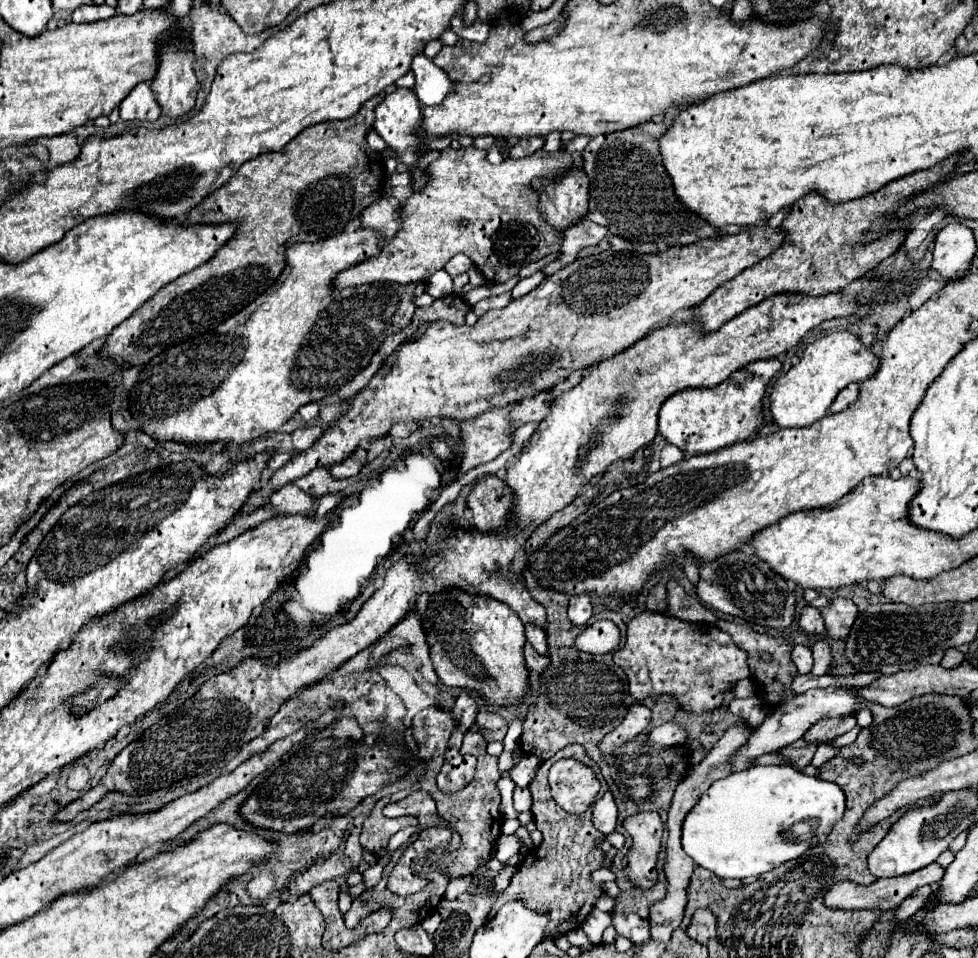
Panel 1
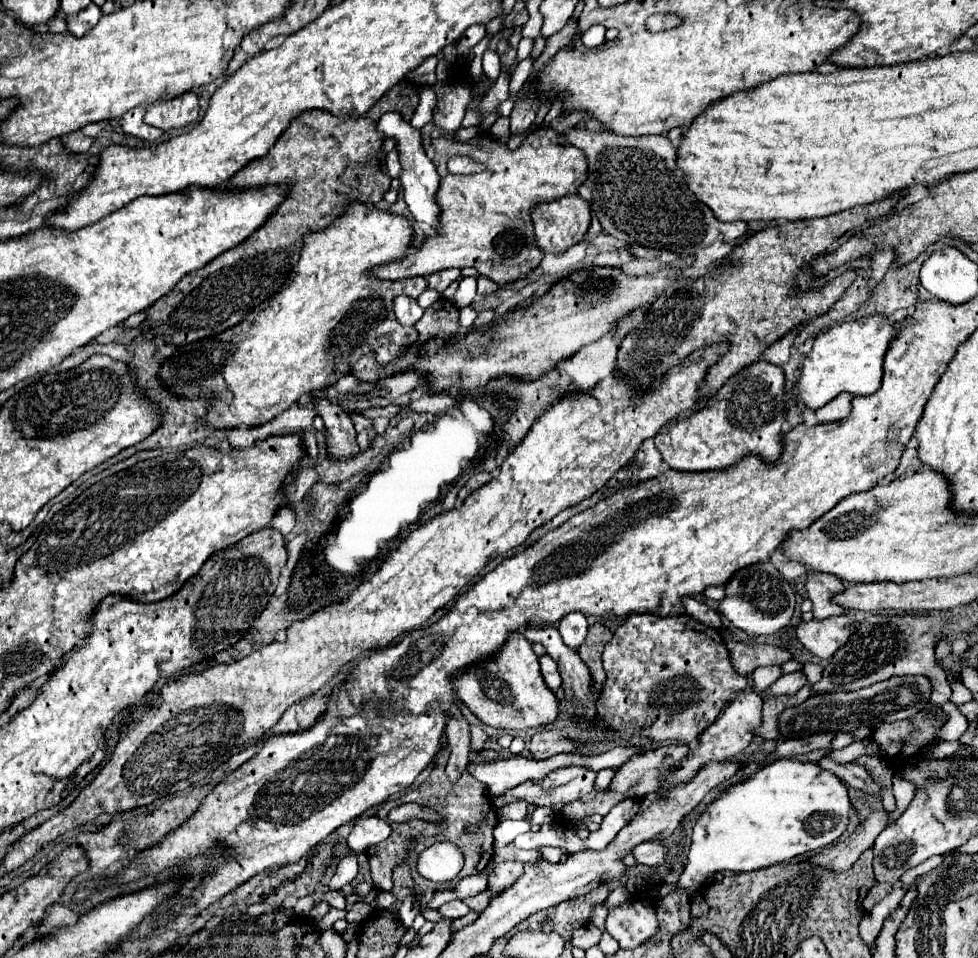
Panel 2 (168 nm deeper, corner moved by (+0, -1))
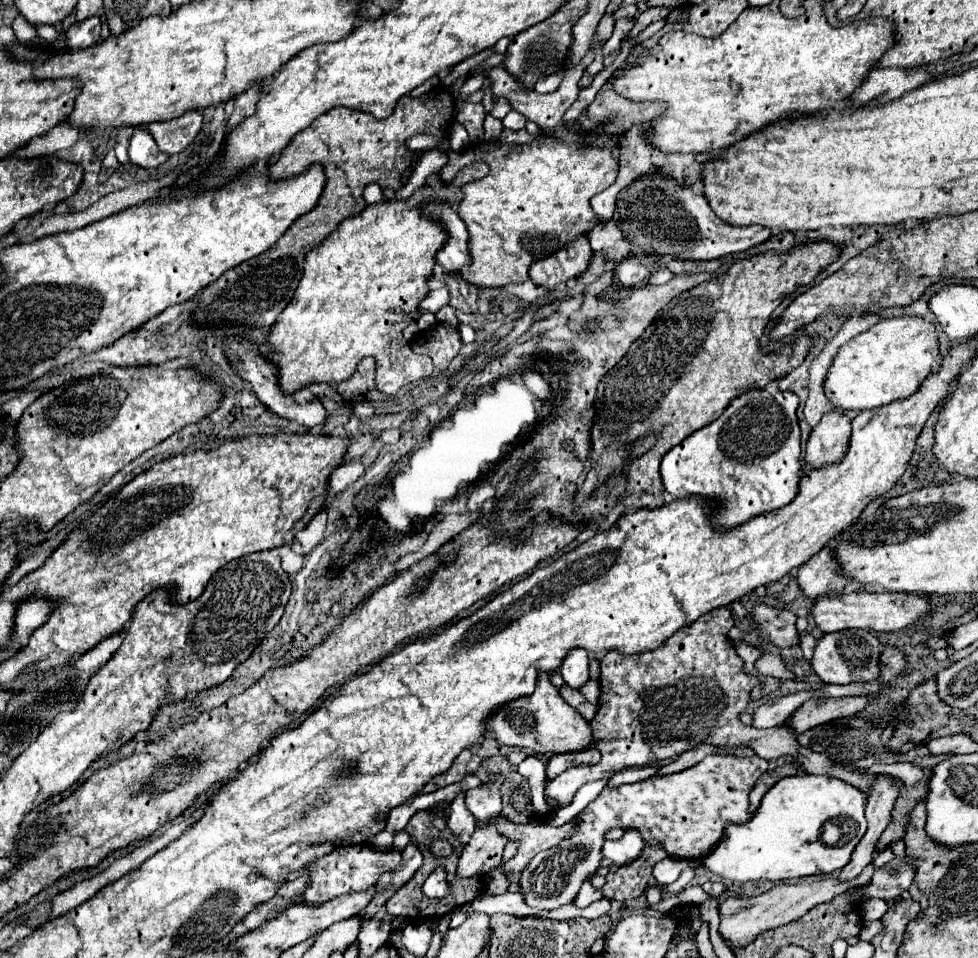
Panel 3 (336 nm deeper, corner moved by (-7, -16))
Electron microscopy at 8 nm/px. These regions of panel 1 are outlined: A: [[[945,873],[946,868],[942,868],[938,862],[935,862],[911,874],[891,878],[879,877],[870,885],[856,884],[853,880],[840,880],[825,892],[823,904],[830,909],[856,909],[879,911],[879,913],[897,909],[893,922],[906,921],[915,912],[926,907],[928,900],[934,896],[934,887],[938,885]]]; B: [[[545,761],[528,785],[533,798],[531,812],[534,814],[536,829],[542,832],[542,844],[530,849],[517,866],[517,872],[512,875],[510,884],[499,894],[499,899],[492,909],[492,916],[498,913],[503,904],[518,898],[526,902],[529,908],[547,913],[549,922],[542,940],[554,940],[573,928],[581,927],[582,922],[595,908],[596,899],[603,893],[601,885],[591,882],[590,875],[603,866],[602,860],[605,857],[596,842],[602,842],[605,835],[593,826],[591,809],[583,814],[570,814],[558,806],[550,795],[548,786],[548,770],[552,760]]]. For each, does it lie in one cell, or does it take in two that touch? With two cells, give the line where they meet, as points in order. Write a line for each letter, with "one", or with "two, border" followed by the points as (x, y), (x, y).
A: two, border (934, 886), (924, 884), (918, 887), (897, 909)
B: one

